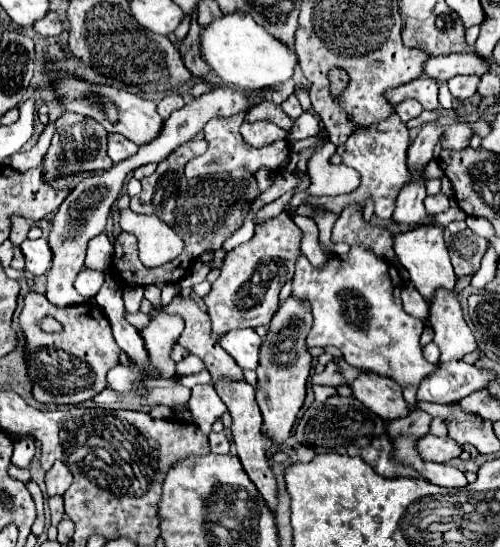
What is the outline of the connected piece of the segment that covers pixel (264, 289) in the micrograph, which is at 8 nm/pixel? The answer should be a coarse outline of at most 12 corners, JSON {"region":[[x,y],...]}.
{"region":[[288,212],[226,254],[204,298],[212,332],[268,326],[294,276]]}

